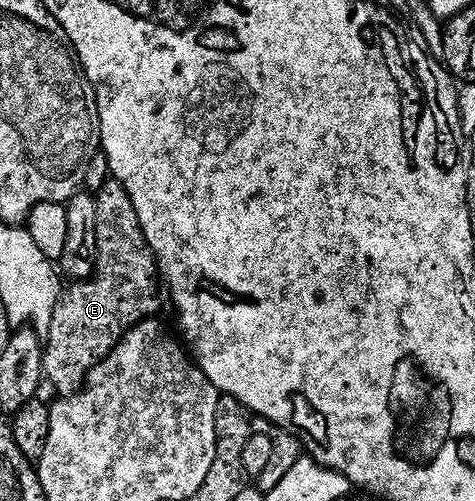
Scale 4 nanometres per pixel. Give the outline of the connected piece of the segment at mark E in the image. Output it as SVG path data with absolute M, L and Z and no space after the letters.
M108 179L108 182L101 187L100 190L95 190L94 196L97 205L97 263L92 273L92 276L87 280L77 280L72 285L73 289L63 294L59 300L59 304L53 311L53 318L50 319L49 331L46 334L46 348L43 350L43 376L46 378L47 384L50 383L60 392L61 398L71 397L72 394L80 392L82 386L88 380L88 372L93 367L100 364L104 358L111 355L112 350L124 338L124 336L139 325L142 321L155 318L156 312L160 309L160 289L162 293L162 278L156 268L156 257L152 254L151 247L146 243L142 227L138 223L138 211L134 211L134 203L130 203L130 195L126 195L126 191L122 187L122 183L118 183L114 179Z

